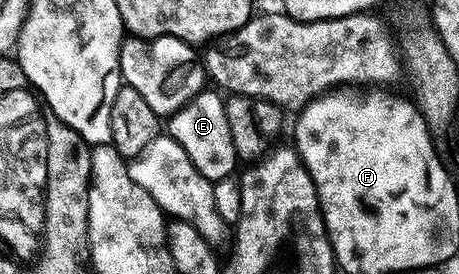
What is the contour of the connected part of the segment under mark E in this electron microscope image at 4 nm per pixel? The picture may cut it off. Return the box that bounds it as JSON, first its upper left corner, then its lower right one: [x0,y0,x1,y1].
[168,89,240,183]

